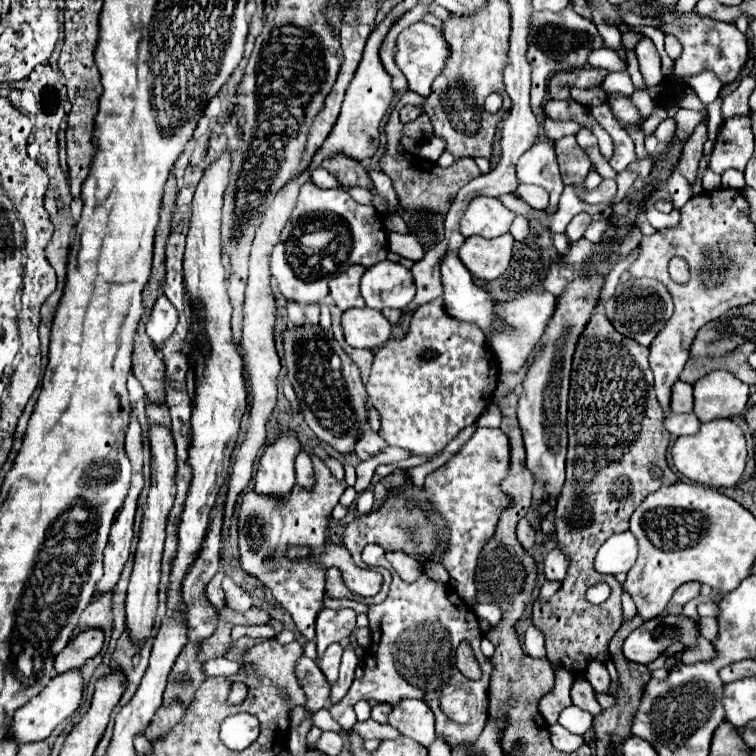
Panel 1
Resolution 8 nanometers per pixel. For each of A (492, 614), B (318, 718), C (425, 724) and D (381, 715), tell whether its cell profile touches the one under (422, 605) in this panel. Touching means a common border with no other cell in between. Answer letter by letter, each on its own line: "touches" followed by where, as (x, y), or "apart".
A: touches (475, 612)
B: touches (334, 719)
C: touches (427, 705)
D: touches (386, 702)

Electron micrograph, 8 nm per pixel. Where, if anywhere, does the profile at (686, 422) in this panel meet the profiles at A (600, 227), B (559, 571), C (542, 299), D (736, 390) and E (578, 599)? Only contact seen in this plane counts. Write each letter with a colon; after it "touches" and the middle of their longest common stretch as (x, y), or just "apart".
A: apart
B: apart
C: apart
D: touches (697, 417)
E: touches (665, 427)

